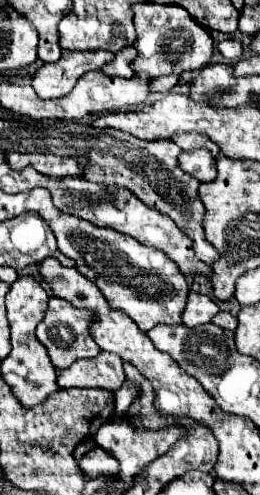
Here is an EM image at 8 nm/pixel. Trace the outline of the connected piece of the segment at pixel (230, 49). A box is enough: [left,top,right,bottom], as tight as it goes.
[218,39,244,61]

